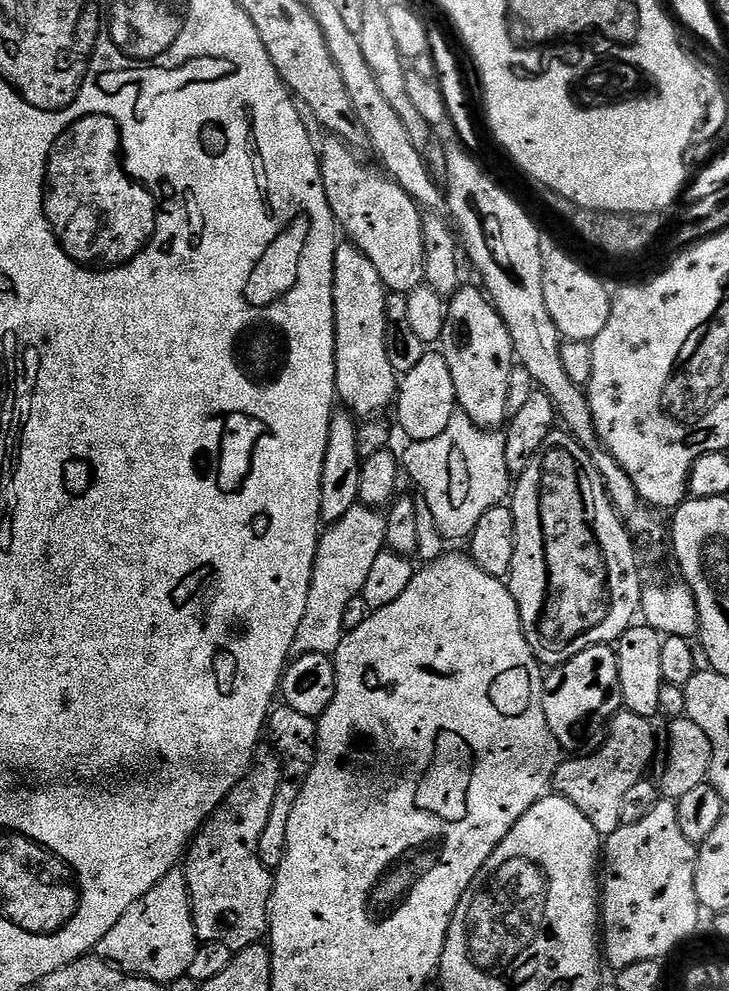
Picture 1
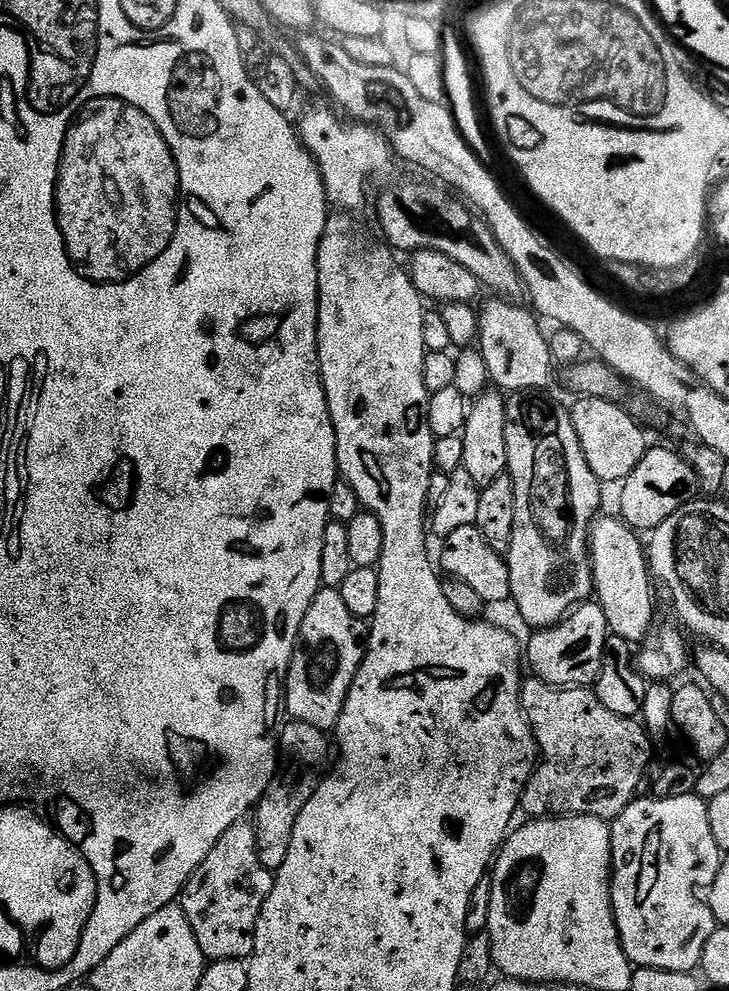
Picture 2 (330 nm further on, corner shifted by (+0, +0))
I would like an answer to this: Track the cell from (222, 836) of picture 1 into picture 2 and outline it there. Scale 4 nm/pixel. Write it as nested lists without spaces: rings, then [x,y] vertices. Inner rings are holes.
[[[248,818],[234,822],[234,826],[214,842],[214,850],[206,854],[202,866],[194,870],[178,897],[205,958],[209,961],[226,958],[247,961],[251,957],[258,914],[273,883],[273,873],[258,862],[255,823]]]

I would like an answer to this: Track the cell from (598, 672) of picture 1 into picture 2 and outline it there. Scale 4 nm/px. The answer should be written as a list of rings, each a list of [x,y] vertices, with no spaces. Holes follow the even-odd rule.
[[[585,602],[572,609],[558,624],[550,628],[542,628],[531,633],[528,644],[526,640],[526,664],[532,667],[531,675],[552,688],[588,688],[595,685],[602,670],[604,647],[610,635],[606,614],[599,603]]]

